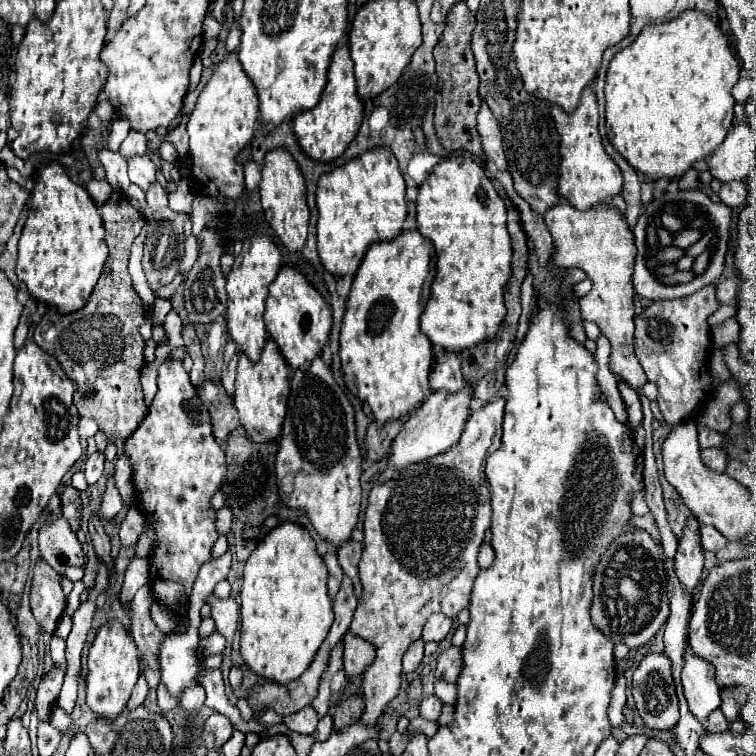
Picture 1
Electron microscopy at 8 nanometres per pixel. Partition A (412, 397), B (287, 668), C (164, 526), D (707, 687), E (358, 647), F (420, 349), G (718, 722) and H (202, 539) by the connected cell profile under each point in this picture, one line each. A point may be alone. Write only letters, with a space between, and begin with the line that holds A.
A F
B
C H
D
E
G

